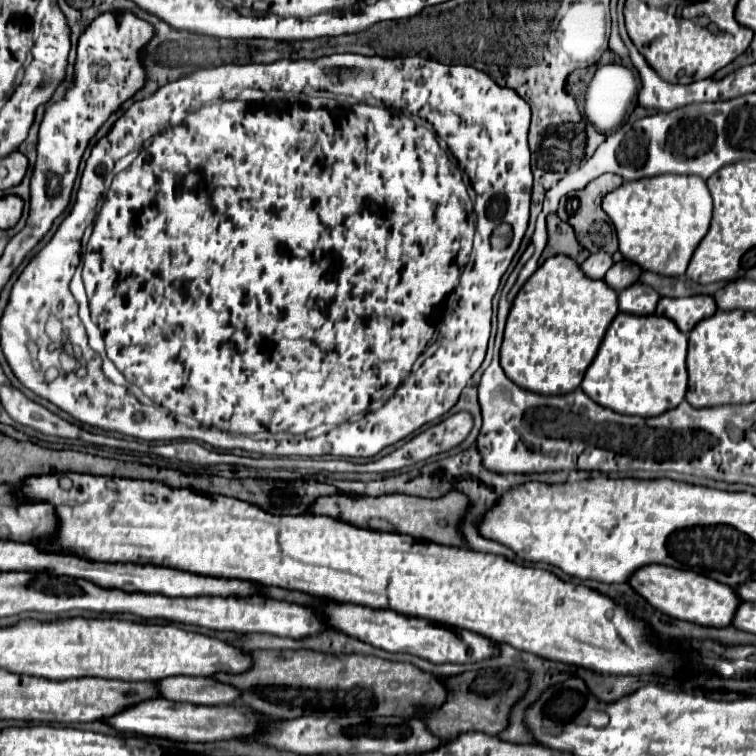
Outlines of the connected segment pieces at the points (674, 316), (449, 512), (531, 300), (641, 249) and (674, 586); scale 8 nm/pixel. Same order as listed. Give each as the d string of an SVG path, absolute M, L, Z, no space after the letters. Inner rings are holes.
M689 296L689 298L661 298L655 314L673 320L683 334L689 334L699 320L713 316L715 310L717 306L711 296Z
M451 490L441 498L419 498L419 496L409 496L409 494L385 494L377 498L353 496L351 498L345 494L333 494L333 496L317 498L313 506L309 508L309 512L331 516L337 520L343 518L345 522L355 524L359 528L409 534L417 540L427 540L427 542L437 542L437 544L447 544L447 546L465 546L463 538L457 532L457 522L463 516L465 508L467 508L467 498L461 492Z
M553 256L537 268L513 302L501 346L501 368L509 380L529 392L569 394L579 388L617 312L613 288L583 276L569 256Z
M661 174L623 182L621 188L603 198L603 210L613 220L619 252L625 260L661 276L685 274L689 260L709 230L711 194L699 176Z
M647 564L639 568L637 572L633 572L633 576L629 578L629 586L659 612L671 618L695 622L701 626L715 626L715 628L729 626L739 606L739 598L733 588L723 586L721 582L705 578L697 572L675 570L675 568L661 566L661 564Z

